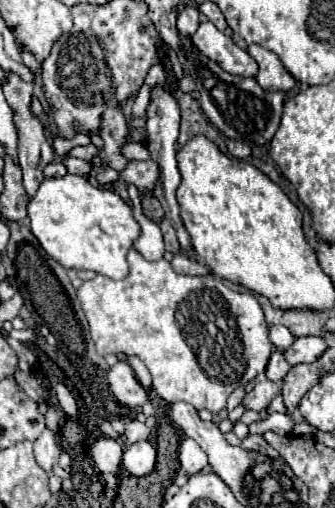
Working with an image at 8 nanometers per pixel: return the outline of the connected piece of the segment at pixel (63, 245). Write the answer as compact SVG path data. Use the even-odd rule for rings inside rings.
M85 176L45 178L27 206L27 216L41 248L61 266L93 270L113 280L123 280L129 274L125 254L139 236L139 224L131 214L131 206L117 192L99 190Z

